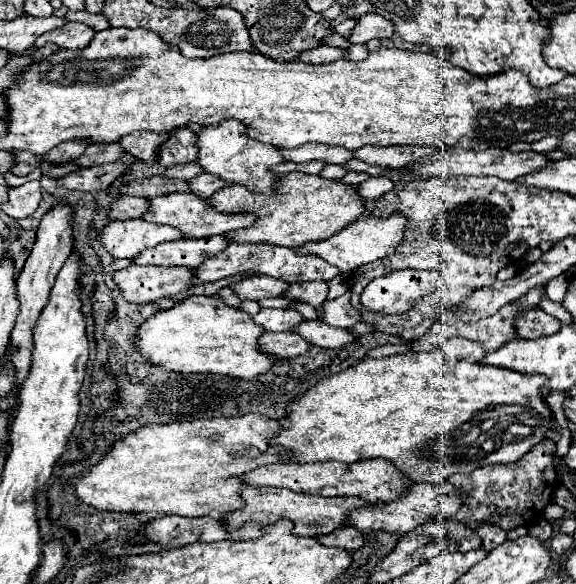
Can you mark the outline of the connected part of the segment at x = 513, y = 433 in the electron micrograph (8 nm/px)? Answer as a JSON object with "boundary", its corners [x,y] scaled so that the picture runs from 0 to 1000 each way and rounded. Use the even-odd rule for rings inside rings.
{"boundary":[[[783,577],[752,601],[630,615],[620,625],[557,649],[526,680],[498,697],[502,731],[474,752],[474,759],[509,769],[509,789],[592,789],[616,793],[648,783],[668,783],[724,827],[748,827],[741,813],[755,810],[769,820],[790,810],[814,810],[825,800],[898,793],[905,779],[946,755],[960,735],[960,707],[946,693],[946,642],[898,642],[873,628],[835,622],[842,598],[818,580]]]}

